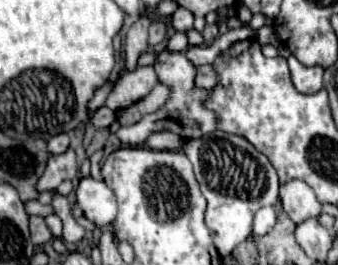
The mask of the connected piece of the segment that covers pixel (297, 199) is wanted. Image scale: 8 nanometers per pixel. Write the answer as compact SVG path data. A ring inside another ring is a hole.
M293 179L293 181L281 183L279 197L281 197L283 209L295 223L305 221L307 217L317 217L321 213L321 203L317 201L313 189L305 181Z

